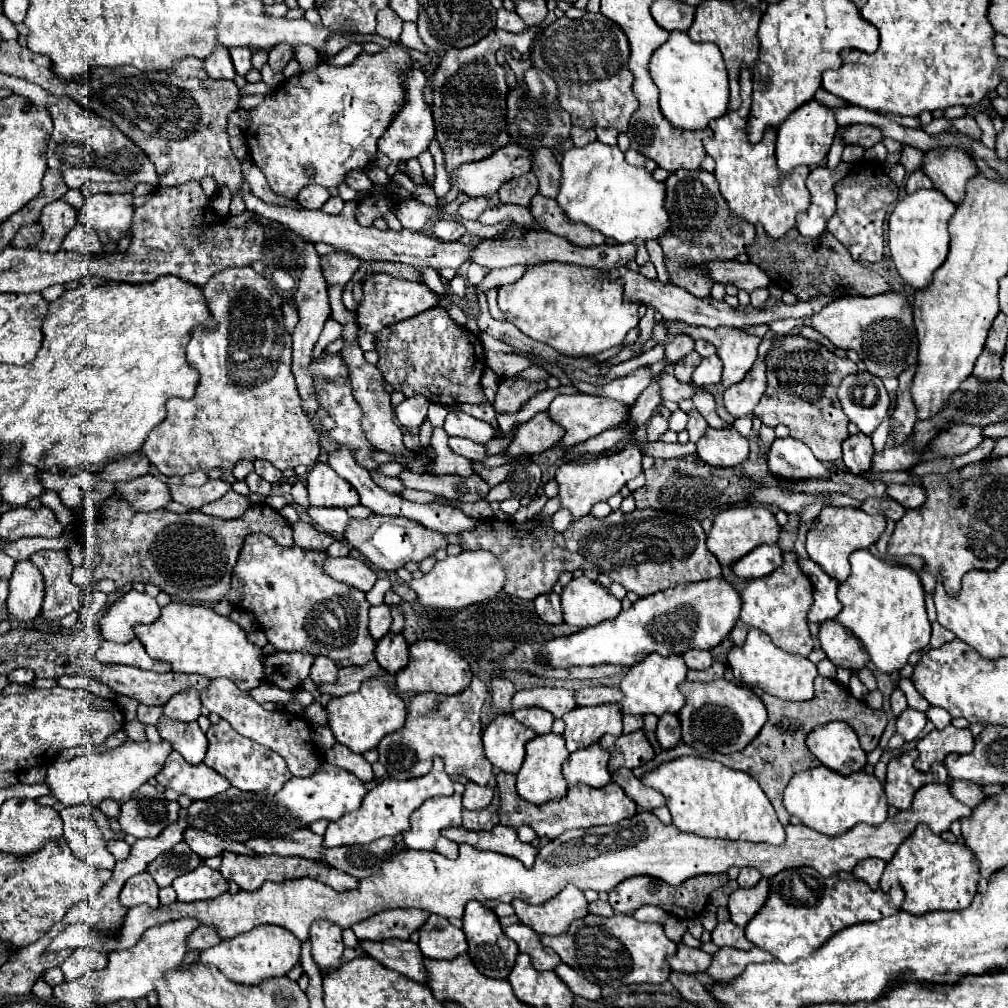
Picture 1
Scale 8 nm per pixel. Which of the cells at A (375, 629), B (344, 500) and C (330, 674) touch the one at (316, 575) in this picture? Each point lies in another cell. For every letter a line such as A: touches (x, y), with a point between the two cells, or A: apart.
A: touches (367, 625)
B: apart
C: touches (327, 657)

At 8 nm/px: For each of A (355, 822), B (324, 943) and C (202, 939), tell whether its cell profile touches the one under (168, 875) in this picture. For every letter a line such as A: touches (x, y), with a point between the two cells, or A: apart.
A: apart
B: apart
C: apart

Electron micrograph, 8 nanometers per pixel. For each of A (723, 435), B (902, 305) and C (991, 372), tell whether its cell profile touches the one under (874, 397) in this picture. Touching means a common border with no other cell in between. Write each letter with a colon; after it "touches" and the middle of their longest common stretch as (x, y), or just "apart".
A: apart
B: touches (874, 374)
C: apart

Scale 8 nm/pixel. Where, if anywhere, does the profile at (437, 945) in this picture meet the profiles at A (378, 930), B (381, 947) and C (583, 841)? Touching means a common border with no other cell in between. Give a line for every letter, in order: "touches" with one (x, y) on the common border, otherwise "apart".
A: touches (424, 922)
B: touches (421, 951)
C: touches (439, 915)

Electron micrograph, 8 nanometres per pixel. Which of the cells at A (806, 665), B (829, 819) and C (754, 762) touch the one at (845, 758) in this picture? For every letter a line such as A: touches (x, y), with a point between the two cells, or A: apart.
A: apart
B: touches (838, 772)
C: touches (828, 723)

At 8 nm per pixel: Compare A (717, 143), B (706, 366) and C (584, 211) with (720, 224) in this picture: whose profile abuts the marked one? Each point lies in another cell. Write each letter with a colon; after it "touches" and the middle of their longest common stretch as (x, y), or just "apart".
A: touches (727, 203)
B: apart
C: touches (665, 209)

